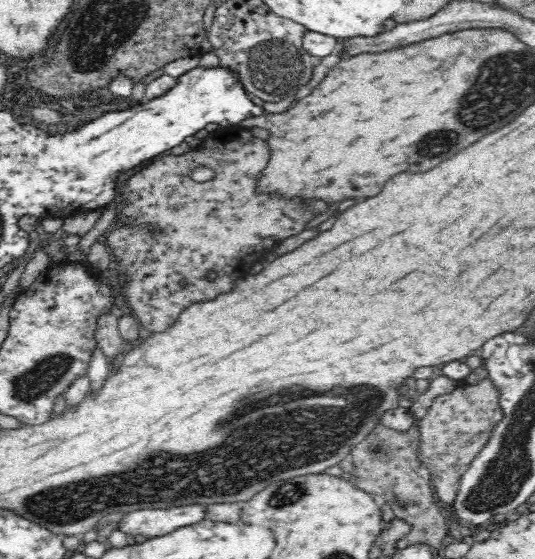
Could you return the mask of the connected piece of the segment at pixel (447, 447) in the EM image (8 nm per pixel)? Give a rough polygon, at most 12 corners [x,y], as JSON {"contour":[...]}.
{"contour":[[487,378],[434,398],[416,457],[436,498],[460,475],[501,416]]}

